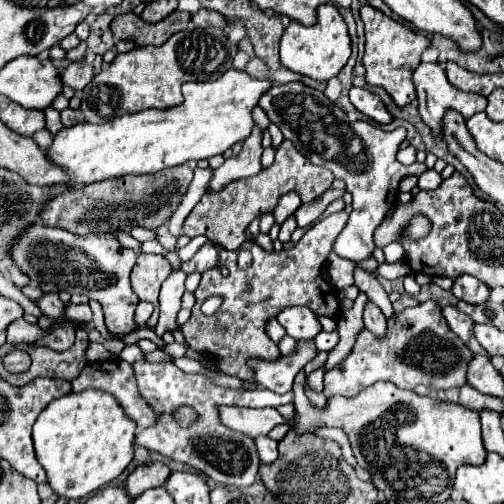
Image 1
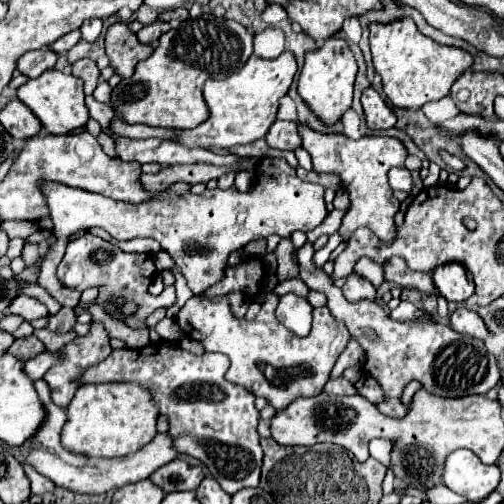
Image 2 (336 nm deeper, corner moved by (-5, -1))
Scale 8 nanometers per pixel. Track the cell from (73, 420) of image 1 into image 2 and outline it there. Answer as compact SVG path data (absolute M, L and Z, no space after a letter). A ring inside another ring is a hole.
M111 382L111 384L83 384L71 404L67 406L67 422L61 430L61 446L75 454L119 458L133 454L147 446L157 430L159 410L139 384Z

